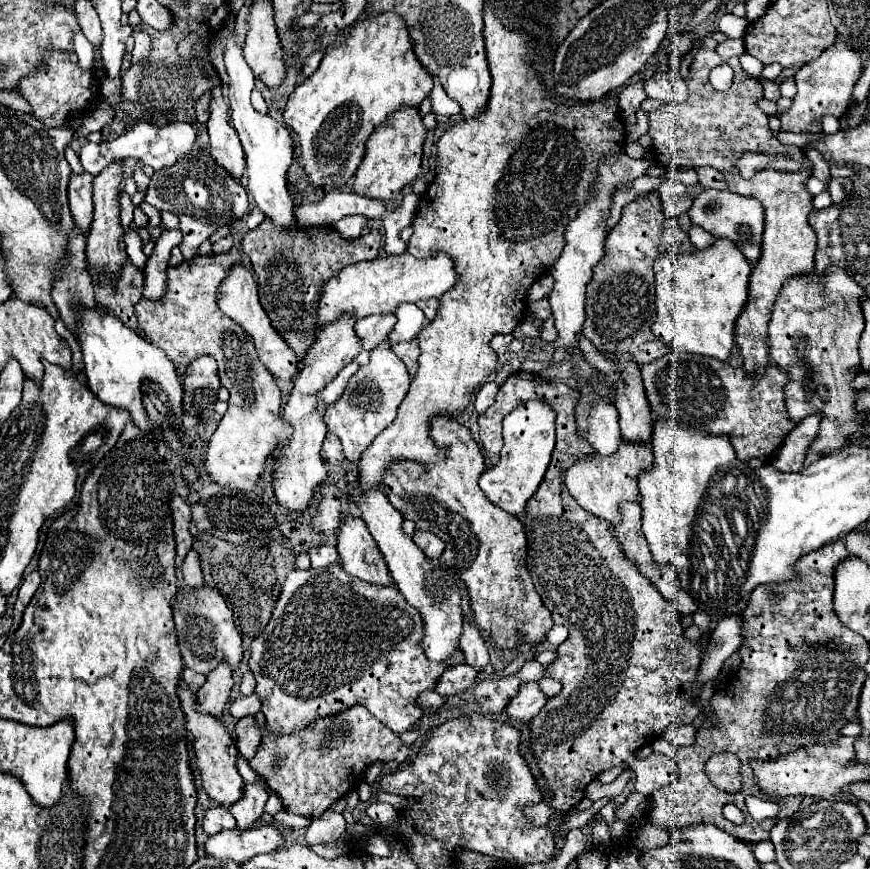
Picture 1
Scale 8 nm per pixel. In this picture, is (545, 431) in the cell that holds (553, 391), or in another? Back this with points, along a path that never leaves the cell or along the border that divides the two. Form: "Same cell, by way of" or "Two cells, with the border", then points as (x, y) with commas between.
Two cells, with the border (505, 418), (507, 414), (510, 414), (523, 402), (533, 400), (545, 403), (555, 411), (556, 444), (548, 472), (545, 474), (540, 486)

